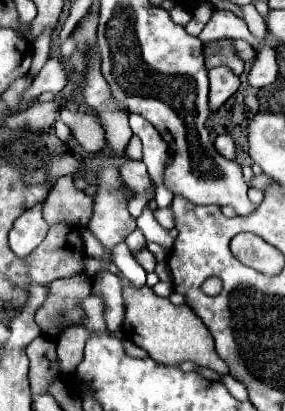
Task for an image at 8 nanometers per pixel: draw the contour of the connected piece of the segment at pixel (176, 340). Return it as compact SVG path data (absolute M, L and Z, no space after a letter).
M124 278L124 300L126 300L126 318L124 318L124 336L132 340L136 346L144 348L152 360L168 366L176 366L180 362L194 362L198 366L218 370L218 374L228 374L228 366L214 350L214 340L204 322L188 308L174 306L168 298L160 298L152 292L152 288L134 288Z

